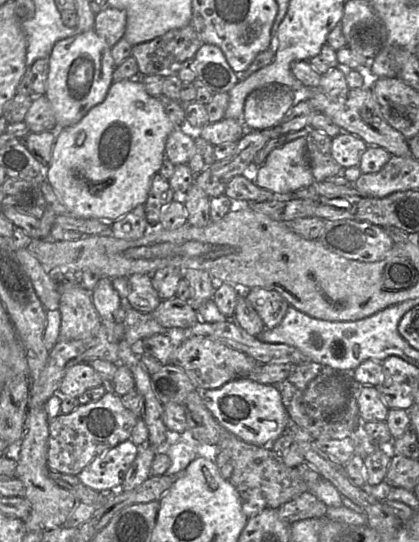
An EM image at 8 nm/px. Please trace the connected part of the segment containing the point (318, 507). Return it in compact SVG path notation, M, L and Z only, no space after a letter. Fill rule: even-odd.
M305 492L278 508L280 518L292 524L310 518L325 518L327 506L311 492Z

